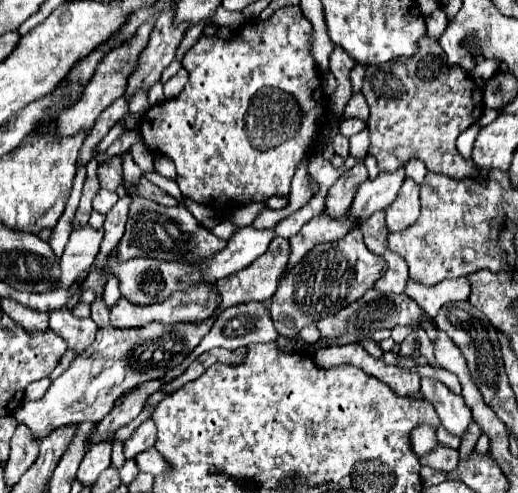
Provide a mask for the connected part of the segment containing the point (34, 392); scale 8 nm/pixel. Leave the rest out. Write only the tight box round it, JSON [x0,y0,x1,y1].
[25,378,50,401]

